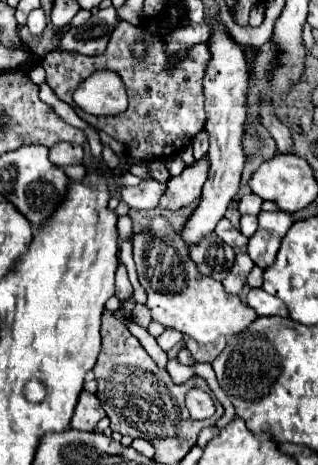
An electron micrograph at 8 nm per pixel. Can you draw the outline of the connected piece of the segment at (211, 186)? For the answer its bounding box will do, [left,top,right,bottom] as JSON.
[181,24,249,250]

